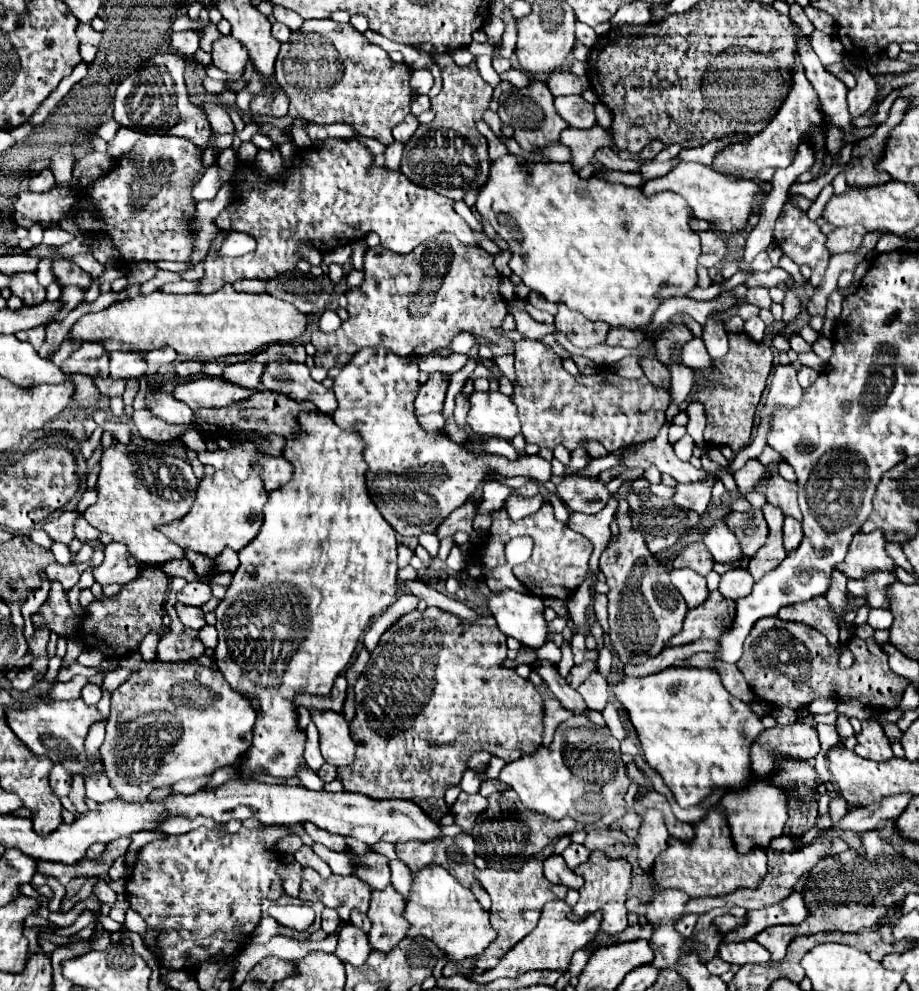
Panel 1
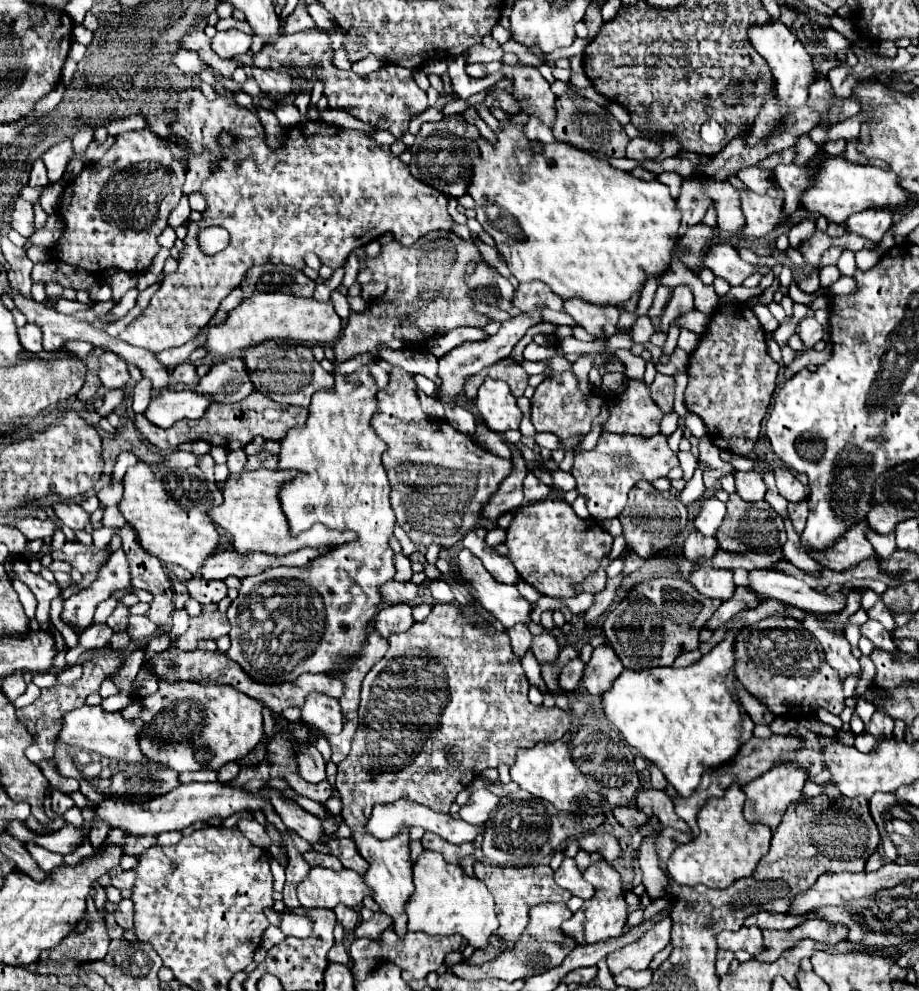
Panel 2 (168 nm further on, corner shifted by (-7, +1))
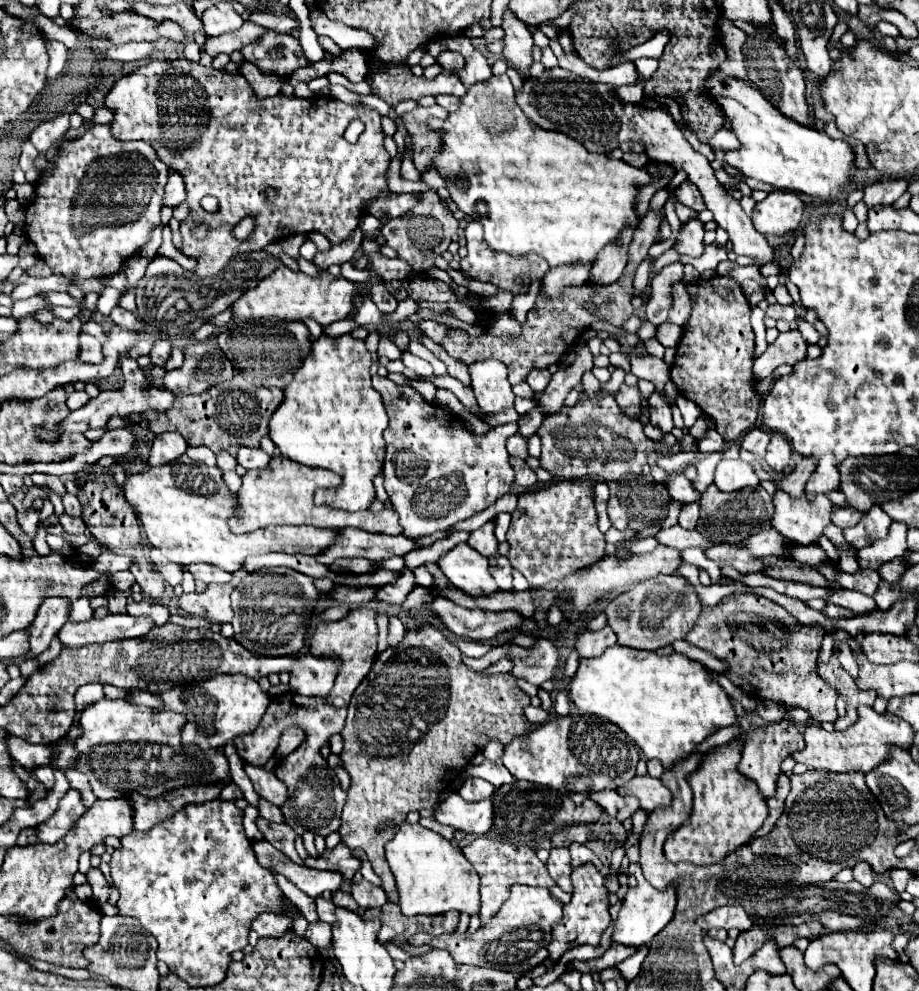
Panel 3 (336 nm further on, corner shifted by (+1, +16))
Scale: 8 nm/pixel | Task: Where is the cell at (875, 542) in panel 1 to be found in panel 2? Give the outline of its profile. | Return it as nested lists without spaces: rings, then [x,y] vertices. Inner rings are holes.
[[[854,523],[854,527],[850,527],[850,531],[846,531],[846,535],[842,535],[842,539],[838,539],[838,543],[834,543],[830,551],[826,551],[826,555],[814,555],[814,551],[808,553],[820,565],[844,571],[846,567],[874,555],[874,549],[866,539],[866,527],[866,523]]]

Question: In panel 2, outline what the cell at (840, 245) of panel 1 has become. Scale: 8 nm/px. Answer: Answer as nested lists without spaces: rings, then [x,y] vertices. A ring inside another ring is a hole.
[[[878,209],[860,211],[858,215],[852,215],[846,221],[846,225],[852,233],[858,233],[858,235],[872,239],[872,241],[880,241],[882,235],[892,225],[892,211],[878,211]]]

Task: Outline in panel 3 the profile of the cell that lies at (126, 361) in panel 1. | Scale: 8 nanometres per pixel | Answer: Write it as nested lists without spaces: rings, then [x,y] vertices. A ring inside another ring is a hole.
[[[80,334],[80,360],[86,364],[100,364],[104,360],[102,346],[94,336]]]

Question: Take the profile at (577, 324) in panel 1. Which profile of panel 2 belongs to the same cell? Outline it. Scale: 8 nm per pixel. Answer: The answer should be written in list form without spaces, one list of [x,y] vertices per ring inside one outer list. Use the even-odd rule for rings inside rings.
[[[570,299],[564,303],[564,311],[574,317],[592,335],[614,335],[620,311],[616,307],[594,307],[594,303],[582,303],[580,299]]]

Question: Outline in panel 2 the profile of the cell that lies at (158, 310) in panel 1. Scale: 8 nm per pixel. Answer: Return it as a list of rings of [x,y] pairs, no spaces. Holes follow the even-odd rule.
[[[254,293],[250,299],[242,301],[230,311],[226,323],[218,327],[202,327],[206,333],[206,349],[210,355],[228,357],[230,353],[240,353],[262,341],[290,341],[290,343],[334,343],[342,333],[342,319],[334,311],[330,301],[322,303],[312,297],[296,297],[286,293]]]

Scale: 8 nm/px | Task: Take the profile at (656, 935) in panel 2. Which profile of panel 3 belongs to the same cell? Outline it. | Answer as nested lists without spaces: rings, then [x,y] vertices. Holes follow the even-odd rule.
[[[630,864],[630,874],[638,880],[638,884],[636,884],[636,888],[630,888],[624,896],[624,904],[622,904],[620,916],[616,920],[616,930],[612,934],[612,940],[618,944],[624,944],[624,946],[640,946],[640,944],[648,944],[672,920],[674,906],[676,906],[676,892],[674,892],[674,888],[668,888],[664,892],[656,890],[642,876],[640,864]]]

